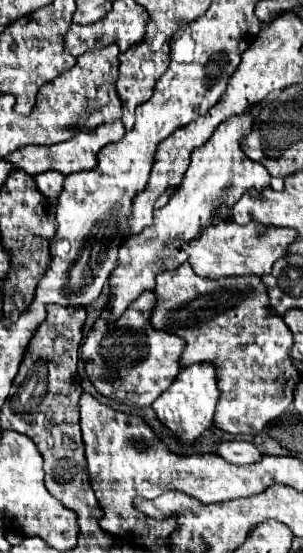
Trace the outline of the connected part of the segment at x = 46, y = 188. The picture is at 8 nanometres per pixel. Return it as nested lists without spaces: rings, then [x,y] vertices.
[[[46,171],[46,173],[38,173],[38,177],[34,177],[40,193],[48,199],[56,199],[62,193],[62,183],[64,177],[62,173],[54,173],[54,171]]]

